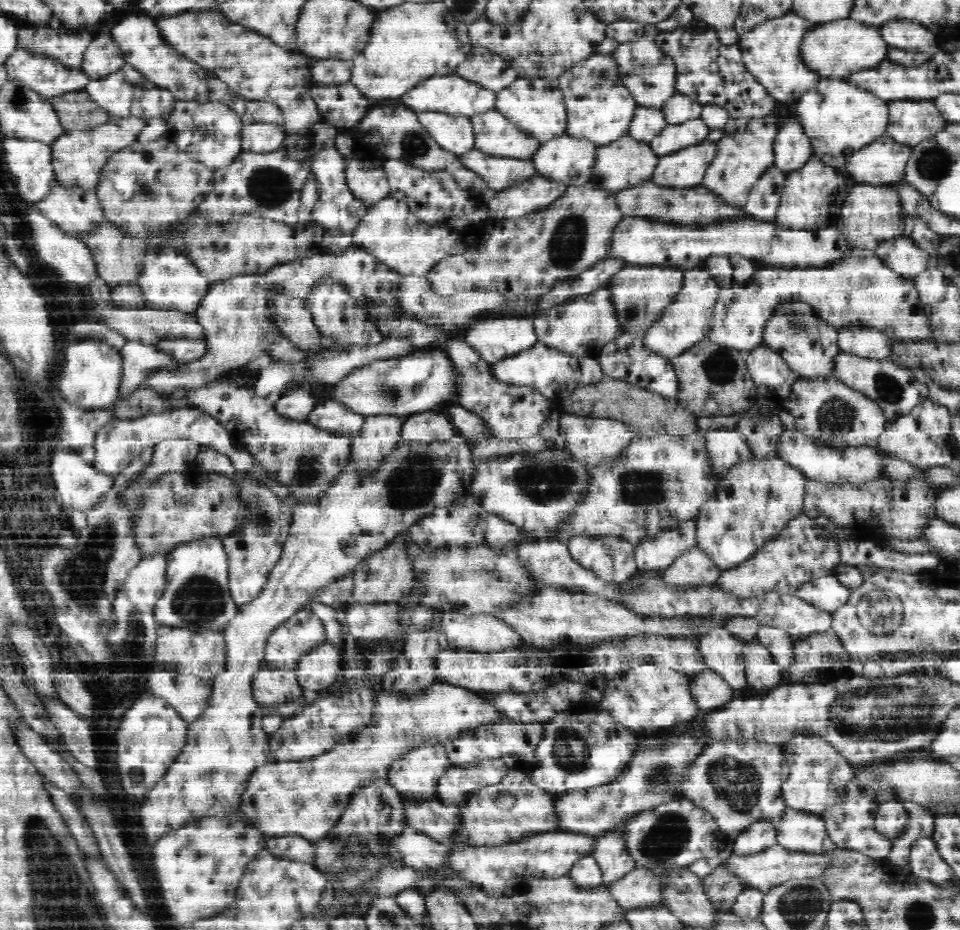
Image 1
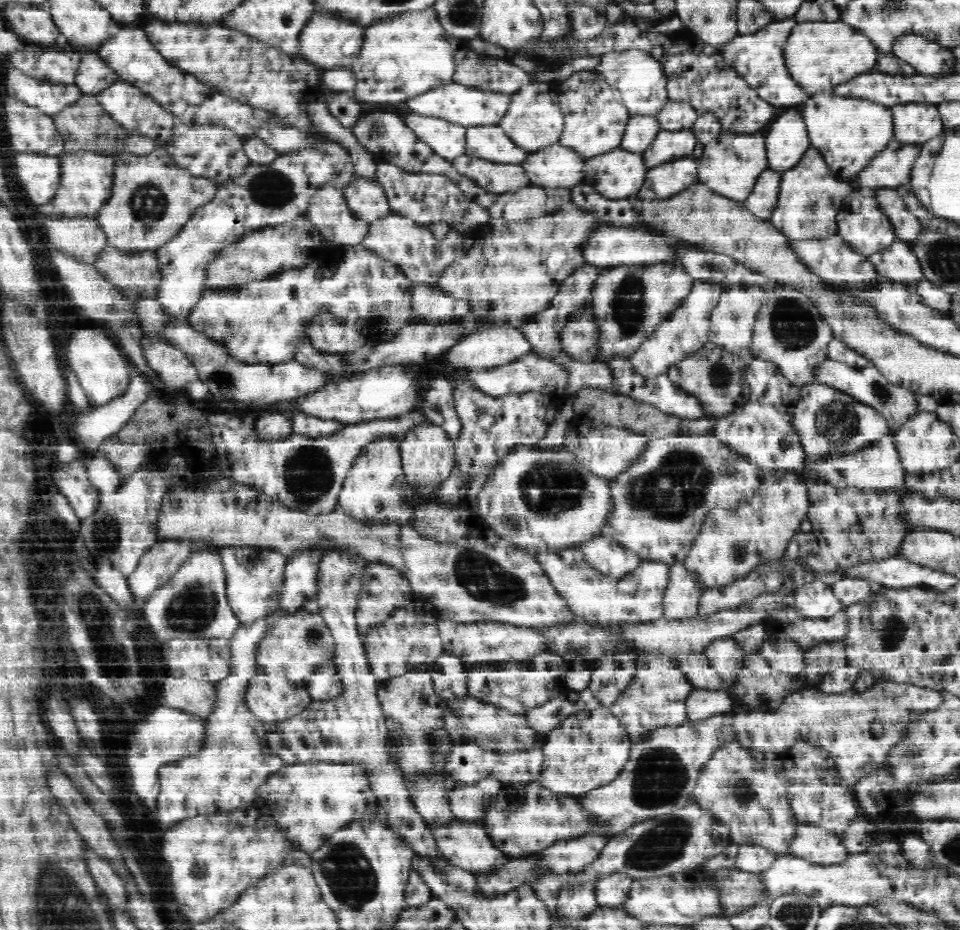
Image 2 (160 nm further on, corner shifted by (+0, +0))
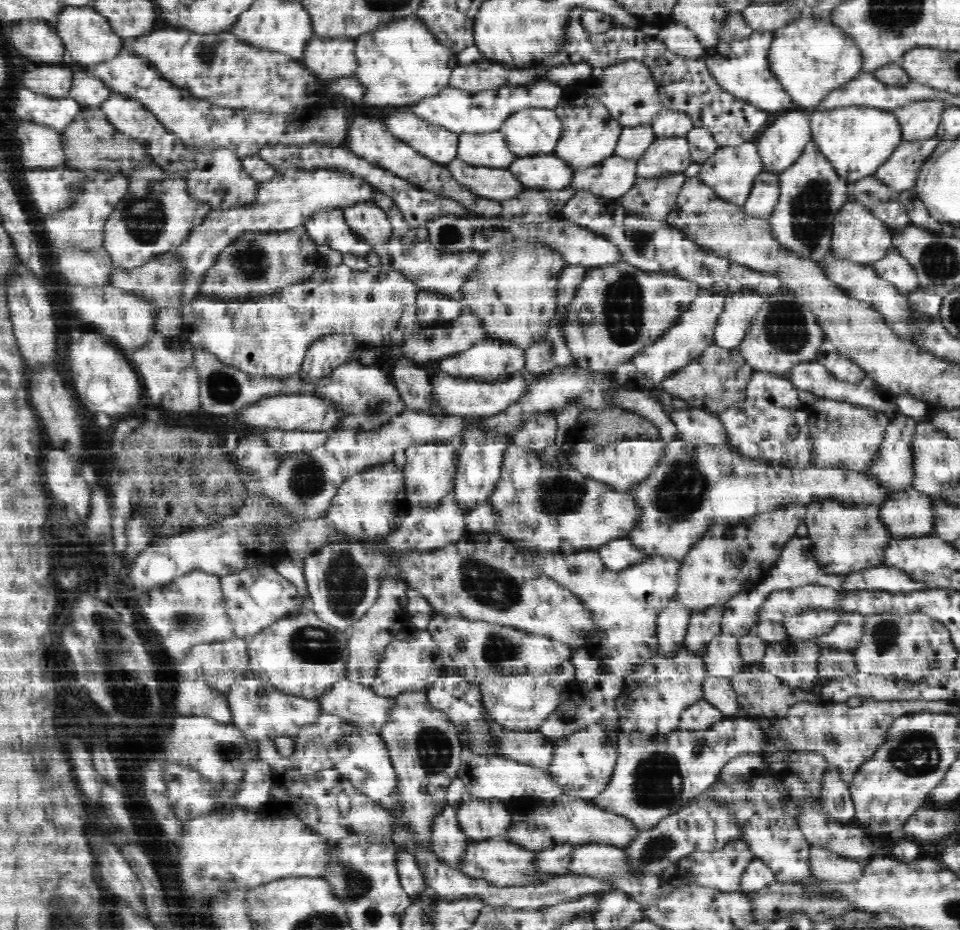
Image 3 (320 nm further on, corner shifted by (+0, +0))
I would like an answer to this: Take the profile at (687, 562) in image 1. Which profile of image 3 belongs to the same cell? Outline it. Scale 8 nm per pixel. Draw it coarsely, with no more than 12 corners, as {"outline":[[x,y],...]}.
{"outline":[[678,594],[657,618],[660,653],[681,650],[691,612]]}

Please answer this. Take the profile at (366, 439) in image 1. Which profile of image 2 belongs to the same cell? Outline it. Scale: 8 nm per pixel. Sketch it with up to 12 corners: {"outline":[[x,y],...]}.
{"outline":[[374,438],[338,507],[363,525],[411,524],[400,438]]}

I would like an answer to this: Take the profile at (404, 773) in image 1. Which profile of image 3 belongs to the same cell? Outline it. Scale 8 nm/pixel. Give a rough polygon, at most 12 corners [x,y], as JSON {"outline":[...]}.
{"outline":[[447,806],[433,825],[432,850],[460,870],[468,839],[457,808]]}

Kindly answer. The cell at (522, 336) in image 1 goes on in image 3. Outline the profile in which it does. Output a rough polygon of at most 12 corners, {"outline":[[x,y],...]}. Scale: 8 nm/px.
{"outline":[[488,334],[442,359],[448,375],[490,383],[525,368],[525,350]]}

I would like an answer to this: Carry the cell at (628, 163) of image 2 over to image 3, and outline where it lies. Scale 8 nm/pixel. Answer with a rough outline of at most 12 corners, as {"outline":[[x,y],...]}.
{"outline":[[611,155],[574,172],[571,186],[596,196],[624,196],[637,161]]}

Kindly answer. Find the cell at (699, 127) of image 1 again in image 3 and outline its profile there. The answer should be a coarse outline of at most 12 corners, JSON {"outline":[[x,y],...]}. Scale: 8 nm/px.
{"outline":[[684,135],[656,140],[637,160],[637,176],[658,178],[692,164]]}

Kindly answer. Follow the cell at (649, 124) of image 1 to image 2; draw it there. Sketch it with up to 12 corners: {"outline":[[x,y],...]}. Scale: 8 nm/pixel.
{"outline":[[654,116],[629,119],[619,146],[643,153],[660,131]]}

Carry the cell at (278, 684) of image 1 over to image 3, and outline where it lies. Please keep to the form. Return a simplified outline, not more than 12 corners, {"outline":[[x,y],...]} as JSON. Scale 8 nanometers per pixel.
{"outline":[[251,673],[225,697],[233,725],[255,743],[295,740],[324,713]]}

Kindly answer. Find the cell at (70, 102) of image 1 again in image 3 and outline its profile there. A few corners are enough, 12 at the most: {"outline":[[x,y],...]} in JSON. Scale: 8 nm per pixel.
{"outline":[[98,106],[82,108],[61,135],[65,164],[120,171],[150,158]]}

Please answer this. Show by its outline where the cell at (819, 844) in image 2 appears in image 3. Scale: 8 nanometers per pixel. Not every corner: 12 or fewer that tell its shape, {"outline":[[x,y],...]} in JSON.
{"outline":[[810,847],[810,869],[820,880],[852,882],[861,864]]}

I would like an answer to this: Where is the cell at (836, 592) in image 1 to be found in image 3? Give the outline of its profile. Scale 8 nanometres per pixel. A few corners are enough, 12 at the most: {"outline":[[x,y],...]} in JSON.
{"outline":[[808,610],[784,618],[792,638],[822,634],[838,622],[834,610]]}

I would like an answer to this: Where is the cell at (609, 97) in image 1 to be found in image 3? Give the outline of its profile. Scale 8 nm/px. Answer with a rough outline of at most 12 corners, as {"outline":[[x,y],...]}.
{"outline":[[565,93],[552,153],[574,172],[614,155],[623,128],[596,95]]}

